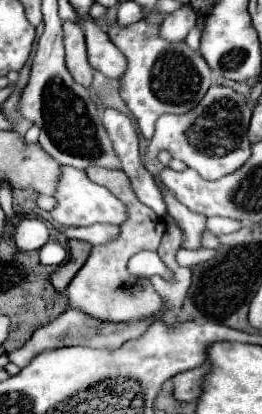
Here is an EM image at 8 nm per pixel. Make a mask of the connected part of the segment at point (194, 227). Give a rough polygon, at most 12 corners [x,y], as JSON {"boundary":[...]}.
{"boundary":[[164,188],[168,214],[184,236],[182,248],[202,248],[206,218],[190,212]]}

